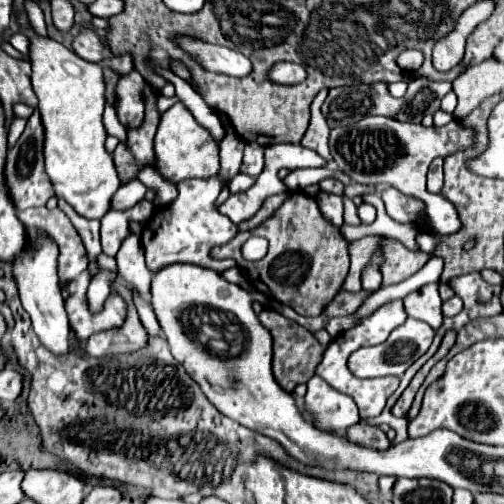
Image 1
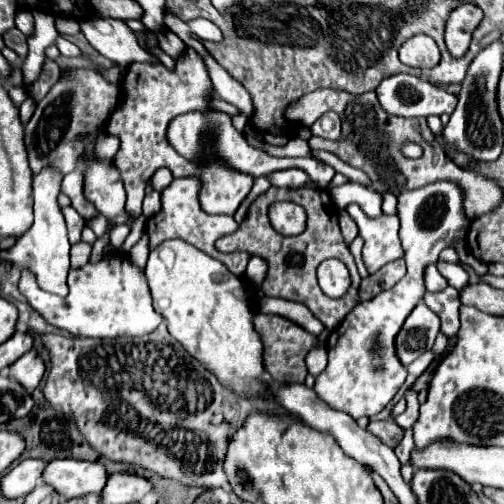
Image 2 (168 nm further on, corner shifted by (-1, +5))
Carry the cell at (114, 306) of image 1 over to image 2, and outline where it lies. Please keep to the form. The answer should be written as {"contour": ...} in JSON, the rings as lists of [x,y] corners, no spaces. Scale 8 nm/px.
{"contour":[[[115,252],[109,258],[101,258],[99,262],[89,262],[81,268],[71,268],[69,294],[65,298],[41,290],[35,274],[29,268],[21,268],[19,292],[27,298],[27,304],[35,312],[39,312],[51,326],[67,330],[73,336],[135,338],[153,332],[163,322],[163,316],[153,310],[145,272],[139,266],[135,266],[129,260],[129,256],[123,252]]]}

